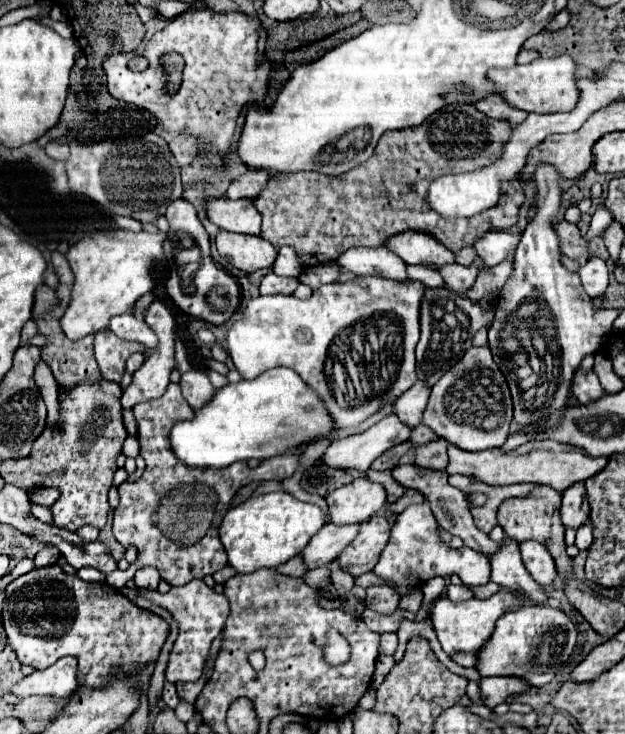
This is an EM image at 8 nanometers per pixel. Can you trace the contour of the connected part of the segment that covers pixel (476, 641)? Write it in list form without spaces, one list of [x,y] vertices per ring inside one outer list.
[[[500,590],[498,594],[494,594],[488,600],[472,598],[472,600],[456,602],[456,604],[452,600],[448,600],[446,596],[440,596],[434,602],[432,610],[430,610],[430,618],[432,618],[432,624],[434,624],[436,636],[438,636],[446,654],[454,654],[454,652],[472,652],[472,654],[476,654],[484,646],[484,642],[492,636],[496,620],[504,612],[516,610],[516,608],[520,608],[520,600],[510,590]]]

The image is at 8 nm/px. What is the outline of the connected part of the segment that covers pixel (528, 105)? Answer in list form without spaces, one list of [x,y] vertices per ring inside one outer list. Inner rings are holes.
[[[556,56],[556,58],[536,58],[534,62],[526,66],[514,66],[514,68],[492,68],[488,70],[488,80],[494,84],[494,92],[500,94],[508,106],[534,112],[534,114],[546,114],[546,112],[568,112],[578,102],[578,88],[574,78],[576,64],[570,56]]]

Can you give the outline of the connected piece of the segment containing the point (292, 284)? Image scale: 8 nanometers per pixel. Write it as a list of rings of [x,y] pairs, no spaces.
[[[274,272],[266,274],[260,284],[260,294],[294,294],[298,288],[298,278],[282,278]]]

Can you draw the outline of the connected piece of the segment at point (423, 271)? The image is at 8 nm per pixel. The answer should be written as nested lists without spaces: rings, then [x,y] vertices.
[[[410,266],[410,268],[408,268],[408,276],[410,276],[412,280],[418,280],[418,282],[422,282],[422,284],[426,284],[426,286],[434,286],[434,288],[444,284],[440,272],[434,270],[434,268],[426,268],[426,266]]]

